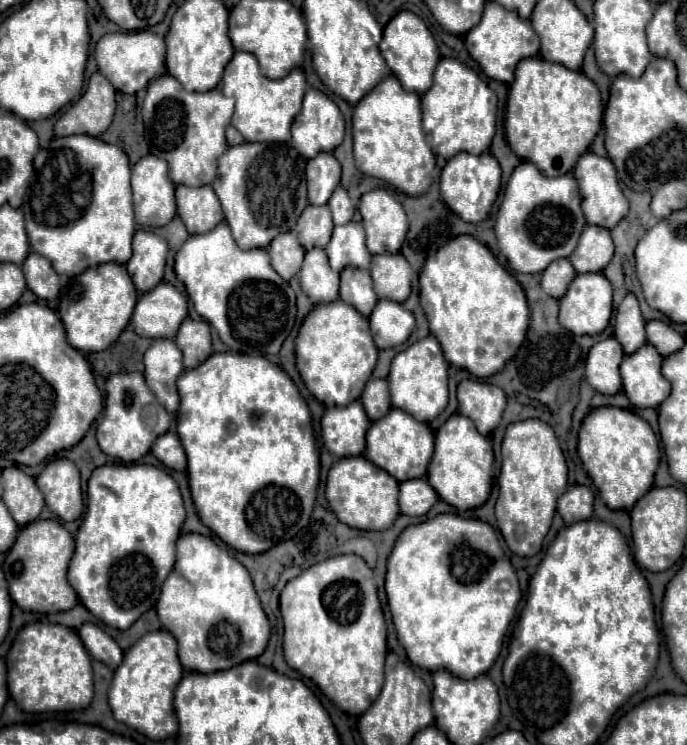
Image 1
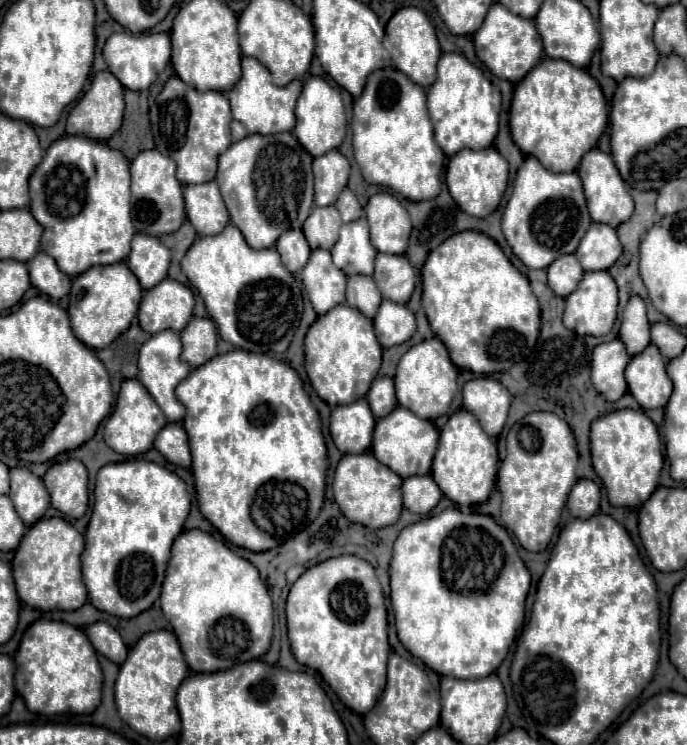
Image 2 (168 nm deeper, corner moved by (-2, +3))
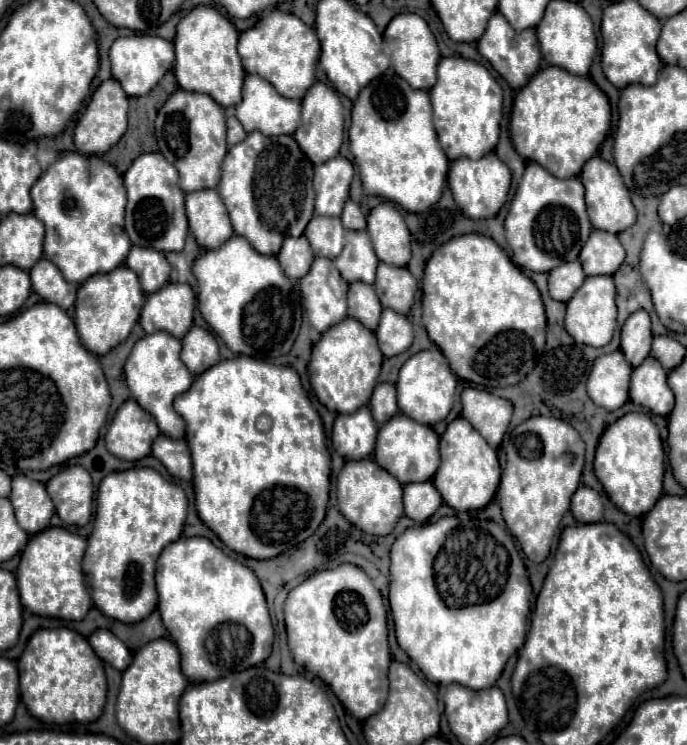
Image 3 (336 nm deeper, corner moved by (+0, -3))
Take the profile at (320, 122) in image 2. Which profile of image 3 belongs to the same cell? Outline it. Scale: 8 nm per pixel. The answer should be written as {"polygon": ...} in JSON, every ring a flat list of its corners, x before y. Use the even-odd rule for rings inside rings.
{"polygon":[[319,81,305,93,301,105,301,127,295,131,293,137,295,141,299,141,303,153,307,153,307,157,315,165,321,165,323,161,339,155,339,147,343,143,343,105,337,91]]}

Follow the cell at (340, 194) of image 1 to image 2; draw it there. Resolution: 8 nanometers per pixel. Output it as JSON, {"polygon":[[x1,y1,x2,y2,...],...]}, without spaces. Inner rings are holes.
{"polygon":[[349,189,341,191,341,199,337,199,335,207,341,211,341,219,343,219,343,223,351,223,353,219,363,217,363,207,359,205,357,197,355,197]]}

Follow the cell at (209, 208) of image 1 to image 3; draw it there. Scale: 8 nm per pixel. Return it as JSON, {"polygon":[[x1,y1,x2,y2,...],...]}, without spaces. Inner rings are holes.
{"polygon":[[215,189,187,193,185,209,189,219,189,231,203,249,217,249,233,235,227,209]]}

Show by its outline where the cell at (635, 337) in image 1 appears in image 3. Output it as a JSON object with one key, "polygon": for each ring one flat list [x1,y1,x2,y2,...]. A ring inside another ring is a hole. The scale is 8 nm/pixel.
{"polygon":[[639,309,627,317,621,329,621,351,627,361,637,367,651,351,651,323,647,311]]}

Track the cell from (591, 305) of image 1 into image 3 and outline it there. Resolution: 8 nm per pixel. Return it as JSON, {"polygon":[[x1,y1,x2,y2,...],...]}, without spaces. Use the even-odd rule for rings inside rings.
{"polygon":[[597,275,587,277,585,283,577,289,575,297,567,303,567,315,565,315,565,329,571,333,571,337,583,345,591,347,603,347,611,341,617,321,617,305,615,305,615,283,613,277]]}

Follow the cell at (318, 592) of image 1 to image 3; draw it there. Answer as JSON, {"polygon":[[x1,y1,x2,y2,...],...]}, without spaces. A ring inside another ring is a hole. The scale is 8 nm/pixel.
{"polygon":[[351,563,319,571,289,591,283,611,287,625,287,641,295,663,305,667,313,675,319,675,355,719,367,719,377,713,389,693,387,669,391,663,391,653,387,645,387,611,383,605,383,597,375,589,367,573]]}

